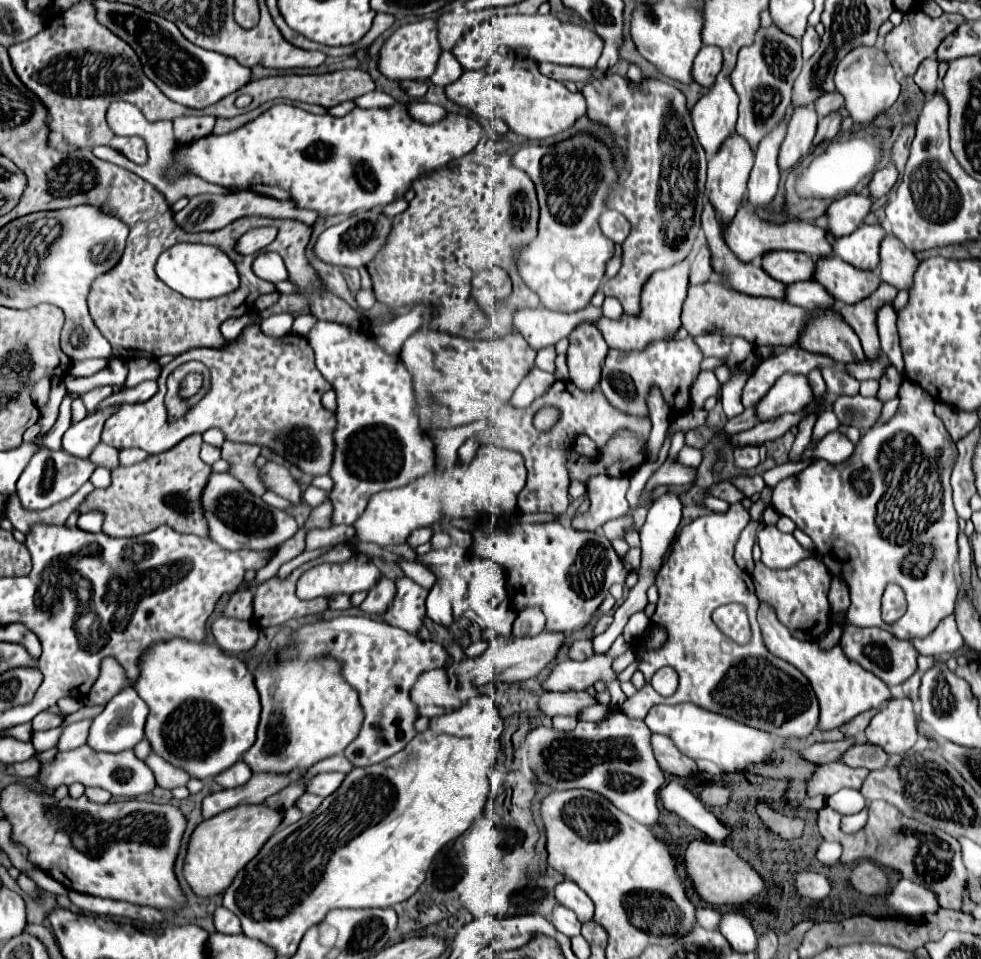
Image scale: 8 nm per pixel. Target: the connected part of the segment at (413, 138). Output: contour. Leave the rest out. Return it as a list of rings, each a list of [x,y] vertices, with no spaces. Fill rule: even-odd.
[[[274,104],[252,122],[226,132],[208,134],[188,144],[180,144],[174,152],[174,162],[166,168],[164,178],[176,182],[186,174],[194,174],[206,182],[236,188],[240,192],[256,192],[280,202],[292,200],[298,208],[314,210],[320,218],[336,214],[352,214],[356,210],[384,208],[386,204],[404,198],[412,180],[416,180],[428,168],[440,168],[472,152],[482,138],[482,126],[462,114],[448,114],[438,124],[416,122],[404,106],[392,106],[386,110],[362,110],[354,108],[342,118],[330,114],[316,116],[292,104]]]

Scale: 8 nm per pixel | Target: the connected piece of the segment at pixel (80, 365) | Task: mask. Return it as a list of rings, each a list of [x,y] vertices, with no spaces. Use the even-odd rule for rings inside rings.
[[[98,358],[98,360],[84,360],[84,362],[74,362],[70,368],[72,376],[92,376],[108,366],[110,358]]]

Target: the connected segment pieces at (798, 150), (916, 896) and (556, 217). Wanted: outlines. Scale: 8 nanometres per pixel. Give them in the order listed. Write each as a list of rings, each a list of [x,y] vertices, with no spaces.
[[[808,108],[794,110],[794,114],[788,120],[786,140],[780,144],[780,152],[778,152],[778,168],[782,172],[792,172],[800,164],[800,160],[806,154],[810,154],[816,122],[818,116],[814,110]]]
[[[908,878],[900,880],[894,886],[894,890],[888,896],[888,904],[898,914],[904,914],[904,916],[924,916],[924,914],[936,914],[940,910],[936,892]]]
[[[578,132],[572,138],[556,142],[552,146],[528,144],[512,156],[512,164],[524,170],[534,180],[540,200],[538,238],[518,254],[518,272],[522,280],[540,296],[542,306],[548,310],[576,312],[580,308],[586,308],[606,276],[606,262],[614,256],[614,242],[602,234],[598,224],[600,214],[606,210],[606,200],[618,182],[612,150],[594,134]]]

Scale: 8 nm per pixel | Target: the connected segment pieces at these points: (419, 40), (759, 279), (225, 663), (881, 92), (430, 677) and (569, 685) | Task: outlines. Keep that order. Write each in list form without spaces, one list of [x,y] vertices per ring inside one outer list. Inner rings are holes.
[[[432,18],[410,22],[400,26],[392,32],[390,38],[380,48],[378,56],[378,72],[388,80],[428,80],[438,64],[438,58],[442,54],[440,42],[438,42],[438,28]]]
[[[710,204],[704,206],[704,214],[702,214],[702,226],[704,226],[704,232],[706,232],[706,240],[708,240],[708,246],[710,246],[710,252],[712,252],[712,266],[716,272],[720,272],[724,276],[724,280],[738,292],[744,292],[748,296],[766,296],[766,298],[776,298],[776,300],[786,300],[786,284],[774,280],[772,276],[768,276],[764,272],[764,268],[760,266],[760,262],[750,262],[750,264],[742,264],[732,252],[730,248],[726,246],[724,238],[722,238],[722,232],[720,232],[720,224],[718,224],[718,218],[716,218],[716,212]]]
[[[170,640],[154,644],[140,662],[140,678],[134,684],[140,698],[150,706],[146,722],[146,738],[152,744],[152,752],[184,768],[198,780],[214,778],[238,760],[256,740],[256,726],[260,720],[260,698],[254,686],[254,676],[246,664],[214,644],[200,644],[188,640]]]
[[[862,46],[848,52],[848,56],[844,56],[844,60],[840,60],[836,68],[834,84],[836,90],[844,96],[844,108],[858,124],[870,124],[880,112],[886,112],[898,100],[900,94],[900,84],[896,80],[894,66],[890,64],[884,50],[876,46]]]
[[[448,668],[424,672],[412,688],[412,700],[416,700],[418,714],[426,718],[454,712],[464,704],[452,676],[448,676]]]
[[[618,636],[612,648],[604,656],[592,656],[582,662],[576,662],[576,660],[560,662],[544,682],[544,688],[566,692],[566,690],[586,690],[596,682],[604,682],[610,690],[610,698],[612,698],[610,706],[620,708],[626,696],[620,688],[620,678],[618,678],[618,672],[612,668],[612,664],[620,654],[624,654],[624,648],[628,648],[628,644],[622,636]]]

